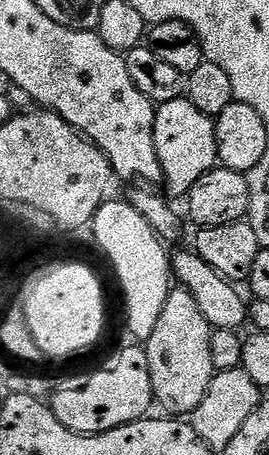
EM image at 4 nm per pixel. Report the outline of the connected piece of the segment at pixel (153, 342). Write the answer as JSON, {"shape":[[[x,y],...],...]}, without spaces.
{"shape":[[[177,286],[169,293],[162,314],[155,324],[154,333],[144,345],[151,366],[153,395],[158,405],[162,404],[169,414],[192,414],[203,394],[207,394],[214,371],[211,362],[211,334],[207,318],[203,318],[199,302],[186,288]]]}

